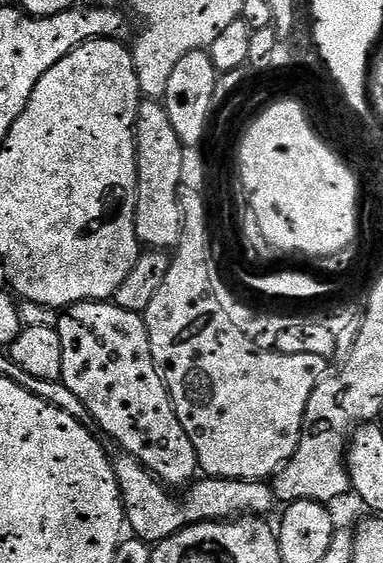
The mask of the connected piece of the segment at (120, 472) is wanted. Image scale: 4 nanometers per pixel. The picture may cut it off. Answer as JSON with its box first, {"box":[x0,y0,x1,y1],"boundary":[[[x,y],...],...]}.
{"box":[113,451,277,546],"boundary":[[[120,451],[114,457],[113,463],[117,474],[117,486],[121,490],[121,502],[126,527],[130,535],[137,540],[154,546],[168,540],[182,528],[191,524],[204,524],[210,520],[234,520],[241,516],[266,517],[266,512],[277,508],[275,490],[270,483],[261,480],[226,480],[209,476],[199,478],[186,489],[187,492],[180,500],[170,496],[168,485],[162,480],[155,479],[141,462],[128,452]]]}

